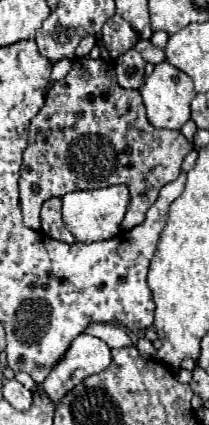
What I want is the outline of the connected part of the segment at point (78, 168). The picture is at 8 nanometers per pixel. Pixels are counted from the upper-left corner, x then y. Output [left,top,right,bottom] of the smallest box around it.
[20,56,192,230]

